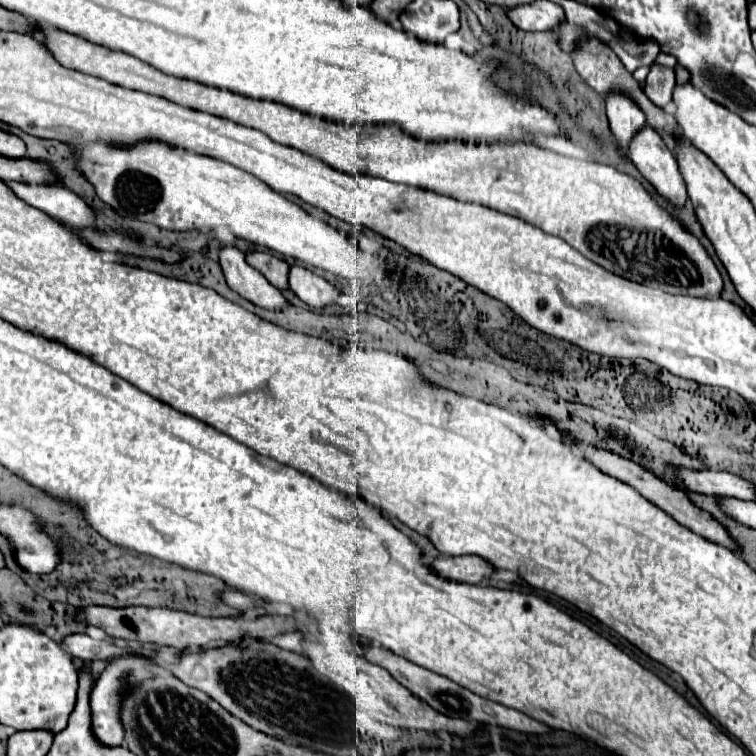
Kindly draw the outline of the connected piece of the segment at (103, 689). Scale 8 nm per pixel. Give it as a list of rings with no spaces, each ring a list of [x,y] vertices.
[[[128,654],[128,656],[116,656],[112,658],[104,670],[100,672],[100,678],[94,684],[92,696],[90,696],[90,708],[92,708],[92,728],[96,730],[96,736],[100,736],[102,744],[118,746],[124,742],[124,724],[122,724],[122,704],[124,698],[142,682],[156,678],[158,664],[146,656]]]

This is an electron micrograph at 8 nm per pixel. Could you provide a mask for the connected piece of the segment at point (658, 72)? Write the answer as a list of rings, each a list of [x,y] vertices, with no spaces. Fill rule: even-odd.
[[[652,64],[650,74],[646,78],[644,94],[660,108],[664,108],[672,100],[672,88],[674,88],[674,70],[662,64]]]

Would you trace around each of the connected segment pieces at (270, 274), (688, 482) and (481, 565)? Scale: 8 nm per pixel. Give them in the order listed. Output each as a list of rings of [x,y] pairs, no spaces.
[[[252,252],[252,254],[246,254],[246,262],[252,268],[256,268],[258,272],[262,272],[268,278],[268,282],[272,282],[276,288],[280,288],[280,290],[288,288],[290,266],[284,260],[272,256],[268,252]]]
[[[672,468],[674,478],[694,494],[712,494],[712,496],[732,496],[740,500],[754,500],[754,486],[730,472],[716,470],[690,470],[690,468]]]
[[[444,556],[436,558],[432,562],[432,568],[452,580],[462,580],[468,584],[486,584],[486,586],[490,586],[490,578],[496,572],[496,568],[490,566],[480,556]]]

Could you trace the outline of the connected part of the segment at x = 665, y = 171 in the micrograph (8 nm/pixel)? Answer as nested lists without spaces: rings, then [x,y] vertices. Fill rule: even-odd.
[[[644,124],[630,140],[630,158],[640,174],[670,202],[684,206],[688,202],[686,184],[678,172],[674,152],[668,150],[660,134]]]

